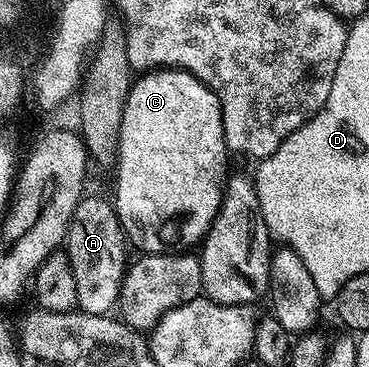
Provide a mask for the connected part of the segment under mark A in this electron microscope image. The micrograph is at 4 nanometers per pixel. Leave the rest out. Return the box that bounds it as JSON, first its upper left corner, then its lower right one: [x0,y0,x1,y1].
[64,195,128,316]

